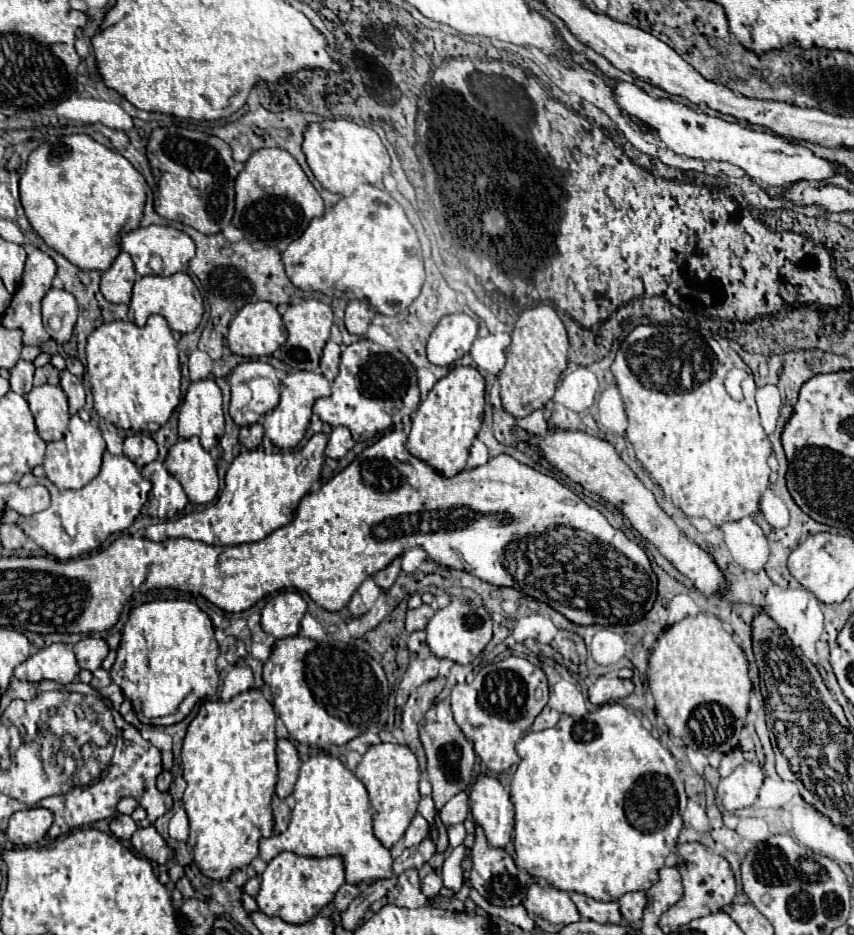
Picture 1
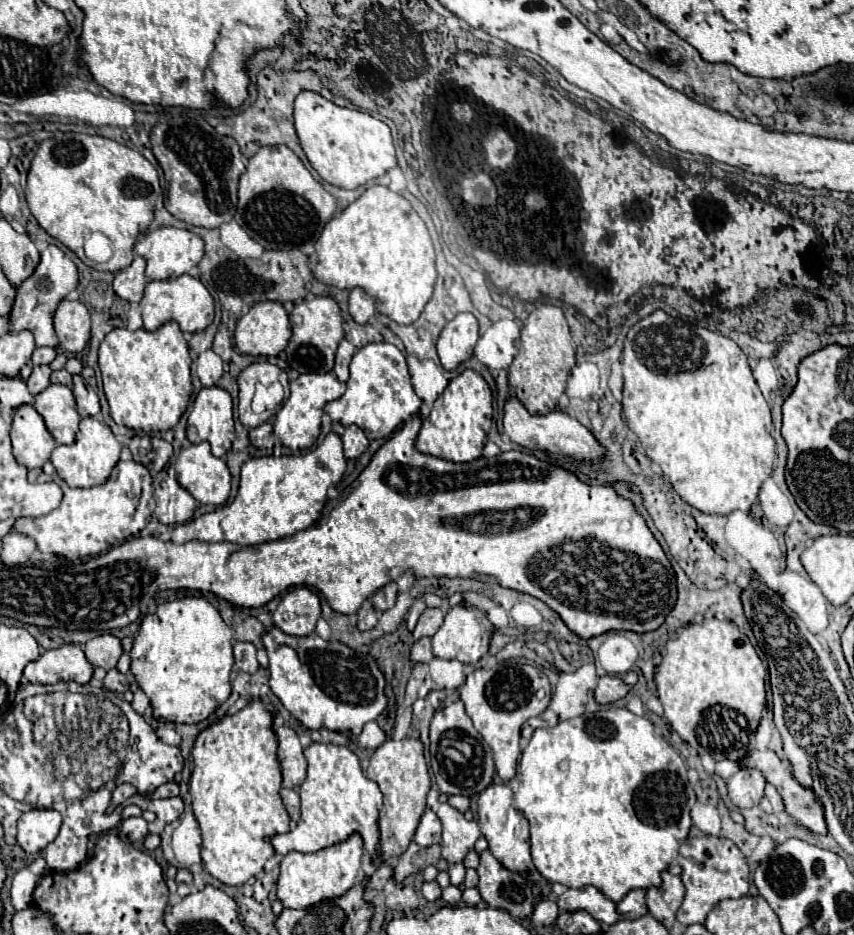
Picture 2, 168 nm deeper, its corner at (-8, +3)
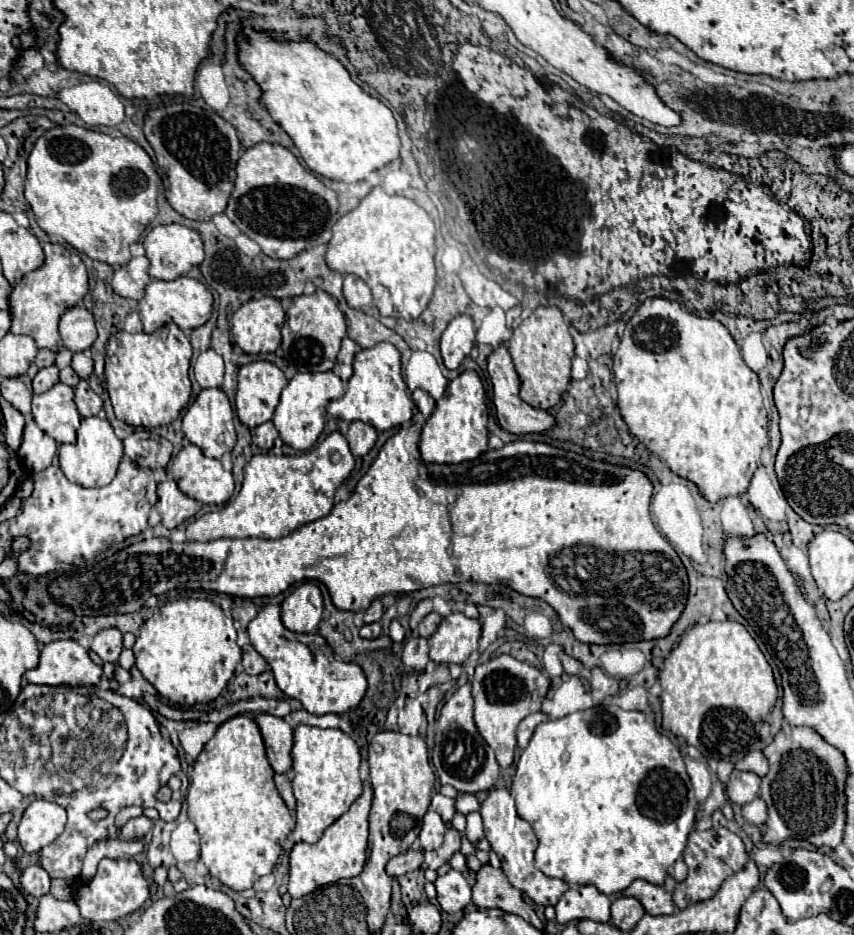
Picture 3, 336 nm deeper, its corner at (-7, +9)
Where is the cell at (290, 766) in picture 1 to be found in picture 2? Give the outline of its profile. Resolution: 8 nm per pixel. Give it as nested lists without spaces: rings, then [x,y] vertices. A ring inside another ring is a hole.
[[[277,727],[277,755],[279,755],[279,765],[281,765],[281,775],[283,775],[283,787],[297,789],[307,773],[307,761],[303,755],[303,747],[299,743],[297,733],[291,727]]]

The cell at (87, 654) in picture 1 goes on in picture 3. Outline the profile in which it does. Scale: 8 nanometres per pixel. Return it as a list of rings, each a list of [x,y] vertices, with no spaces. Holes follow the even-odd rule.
[[[102,629],[94,635],[92,647],[90,647],[102,661],[116,663],[122,651],[122,633],[118,629]]]

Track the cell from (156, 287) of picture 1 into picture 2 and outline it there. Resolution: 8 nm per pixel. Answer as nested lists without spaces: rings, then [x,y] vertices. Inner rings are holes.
[[[181,275],[177,279],[169,281],[151,281],[145,287],[145,295],[141,299],[143,309],[143,327],[147,331],[155,331],[167,321],[177,321],[181,331],[197,333],[203,331],[213,323],[213,297],[205,289],[205,285],[199,279],[193,279],[191,275]]]

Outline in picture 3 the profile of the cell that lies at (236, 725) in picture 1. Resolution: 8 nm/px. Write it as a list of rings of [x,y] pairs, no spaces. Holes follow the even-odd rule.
[[[250,715],[224,721],[196,759],[188,789],[188,817],[200,833],[200,859],[208,873],[234,891],[244,891],[276,865],[282,841],[296,819],[284,805],[268,763],[260,727]]]

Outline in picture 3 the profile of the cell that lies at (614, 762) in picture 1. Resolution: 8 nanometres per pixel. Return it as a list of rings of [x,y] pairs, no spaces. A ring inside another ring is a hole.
[[[600,705],[600,707],[592,707],[592,709],[586,709],[586,711],[572,713],[568,717],[562,717],[562,719],[540,723],[534,729],[534,735],[532,735],[528,747],[520,755],[510,793],[516,799],[518,815],[532,825],[534,833],[538,837],[538,849],[536,849],[536,855],[534,855],[534,865],[544,875],[558,877],[558,879],[562,879],[566,883],[572,883],[572,885],[592,883],[604,895],[622,893],[636,879],[644,879],[652,885],[664,885],[664,879],[666,879],[668,871],[672,869],[674,861],[678,857],[682,857],[682,851],[686,847],[686,837],[694,827],[694,815],[696,815],[696,807],[698,807],[698,801],[694,797],[694,789],[690,785],[690,777],[684,769],[684,761],[682,761],[682,755],[680,755],[678,747],[668,737],[658,733],[654,721],[648,715],[644,715],[640,711],[624,711],[616,705]]]

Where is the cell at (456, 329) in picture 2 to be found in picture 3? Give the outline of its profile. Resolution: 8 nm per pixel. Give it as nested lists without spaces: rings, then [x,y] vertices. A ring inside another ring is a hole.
[[[460,315],[454,317],[448,327],[442,333],[440,339],[440,351],[442,351],[442,359],[444,365],[448,369],[458,369],[460,363],[464,361],[464,357],[470,355],[472,347],[474,347],[474,321],[468,315]]]

